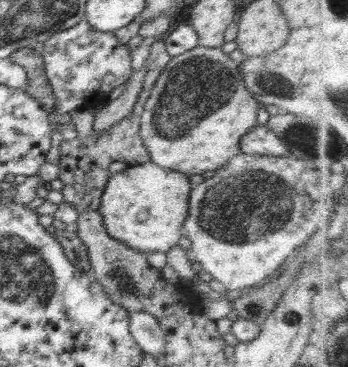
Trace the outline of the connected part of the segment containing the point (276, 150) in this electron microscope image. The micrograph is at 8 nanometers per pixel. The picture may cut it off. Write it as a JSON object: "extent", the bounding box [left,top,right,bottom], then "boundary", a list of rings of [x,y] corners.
{"extent":[240,125,288,157],"boundary":[[[257,125],[242,136],[240,150],[246,155],[268,155],[268,157],[288,157],[288,148],[265,125]]]}

